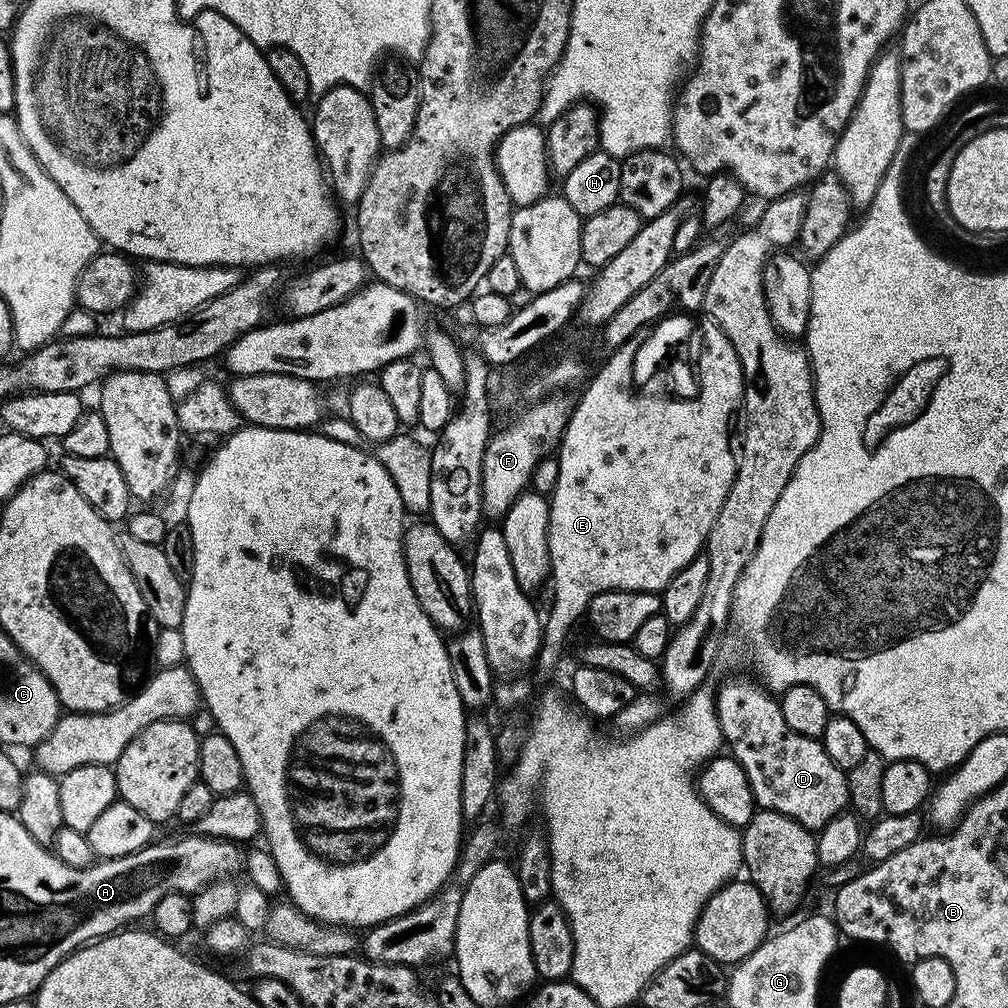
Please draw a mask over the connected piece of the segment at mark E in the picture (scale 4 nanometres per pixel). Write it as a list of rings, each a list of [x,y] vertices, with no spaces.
[[[705,323],[702,339],[706,342],[703,354],[704,371],[704,393],[700,394],[700,400],[696,404],[675,404],[667,405],[668,400],[650,400],[645,403],[638,403],[636,396],[628,393],[629,379],[632,377],[632,354],[634,351],[631,343],[626,343],[619,350],[613,351],[612,356],[600,368],[600,373],[587,381],[588,389],[580,396],[580,401],[575,401],[572,409],[572,416],[568,419],[568,425],[564,431],[564,436],[560,440],[558,449],[558,459],[560,469],[558,470],[558,482],[550,494],[548,505],[548,541],[550,542],[550,562],[552,563],[552,575],[550,577],[550,589],[556,597],[552,600],[552,613],[546,616],[546,623],[543,625],[543,647],[541,647],[534,661],[534,676],[540,682],[548,681],[554,674],[556,666],[564,656],[564,639],[568,636],[568,631],[572,628],[572,623],[576,619],[583,617],[588,611],[588,604],[598,594],[603,592],[655,592],[663,593],[664,587],[674,578],[682,566],[686,566],[696,556],[705,551],[708,535],[718,518],[718,510],[722,510],[722,502],[726,502],[726,494],[730,494],[730,486],[736,477],[736,466],[738,463],[737,453],[732,452],[732,440],[728,437],[728,427],[732,424],[732,415],[737,415],[744,399],[744,371],[740,365],[738,354],[726,338],[726,334],[715,324]]]

